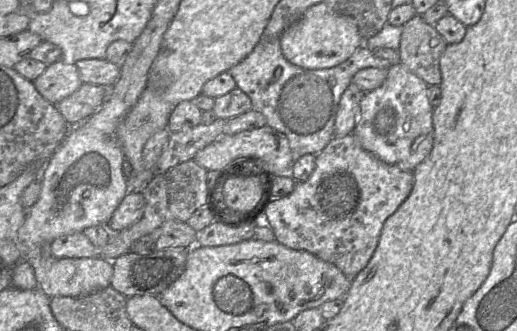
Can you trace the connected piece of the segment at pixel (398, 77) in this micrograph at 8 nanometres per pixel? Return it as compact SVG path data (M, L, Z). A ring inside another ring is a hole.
M400 62L391 63L384 83L375 90L365 92L360 102L360 113L353 133L369 153L386 163L399 165L413 172L433 146L433 110L428 99L427 83Z

